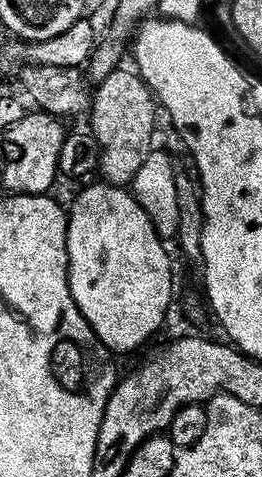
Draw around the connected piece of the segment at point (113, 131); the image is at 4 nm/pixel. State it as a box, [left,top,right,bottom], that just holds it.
[91,68,159,186]

